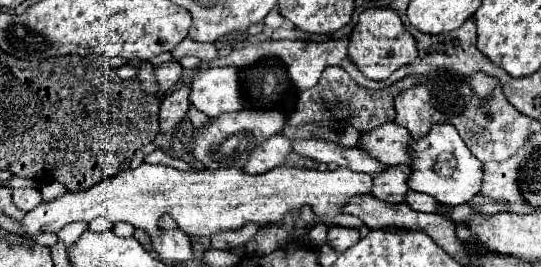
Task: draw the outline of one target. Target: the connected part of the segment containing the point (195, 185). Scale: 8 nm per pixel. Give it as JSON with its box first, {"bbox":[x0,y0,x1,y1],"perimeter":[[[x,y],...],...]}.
{"bbox":[24,165,372,235],"perimeter":[[[146,165],[138,169],[126,169],[114,179],[96,183],[86,191],[66,193],[52,203],[40,203],[24,217],[26,233],[50,231],[58,233],[72,221],[90,223],[94,217],[106,217],[112,223],[126,221],[136,229],[144,229],[148,235],[158,235],[158,219],[170,215],[186,235],[216,235],[222,231],[236,231],[244,223],[254,221],[266,225],[270,221],[282,221],[286,213],[296,213],[304,205],[312,205],[318,217],[340,215],[346,199],[354,195],[370,193],[372,177],[366,173],[354,173],[350,169],[336,171],[312,171],[296,167],[276,167],[262,175],[246,175],[242,169],[222,171],[178,171],[166,165]]]}

